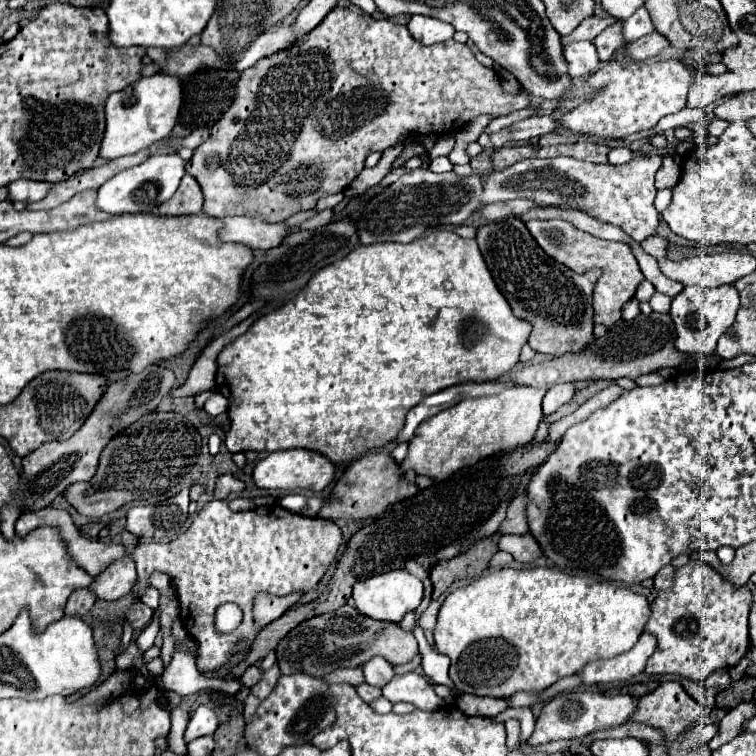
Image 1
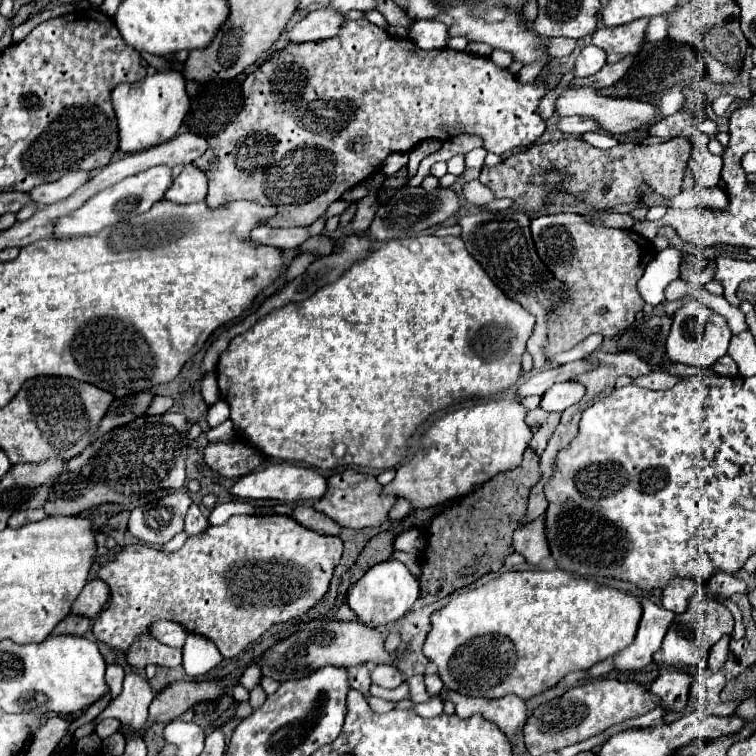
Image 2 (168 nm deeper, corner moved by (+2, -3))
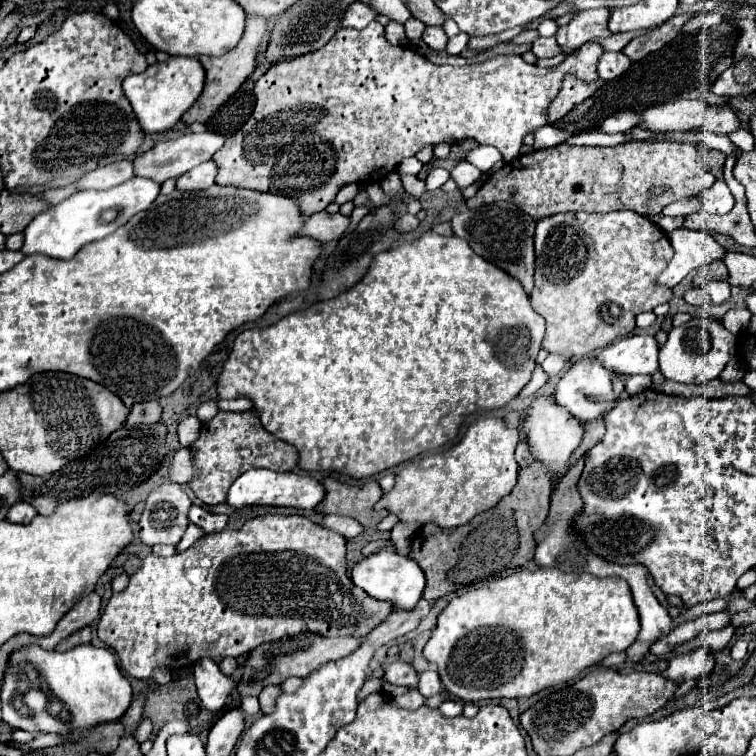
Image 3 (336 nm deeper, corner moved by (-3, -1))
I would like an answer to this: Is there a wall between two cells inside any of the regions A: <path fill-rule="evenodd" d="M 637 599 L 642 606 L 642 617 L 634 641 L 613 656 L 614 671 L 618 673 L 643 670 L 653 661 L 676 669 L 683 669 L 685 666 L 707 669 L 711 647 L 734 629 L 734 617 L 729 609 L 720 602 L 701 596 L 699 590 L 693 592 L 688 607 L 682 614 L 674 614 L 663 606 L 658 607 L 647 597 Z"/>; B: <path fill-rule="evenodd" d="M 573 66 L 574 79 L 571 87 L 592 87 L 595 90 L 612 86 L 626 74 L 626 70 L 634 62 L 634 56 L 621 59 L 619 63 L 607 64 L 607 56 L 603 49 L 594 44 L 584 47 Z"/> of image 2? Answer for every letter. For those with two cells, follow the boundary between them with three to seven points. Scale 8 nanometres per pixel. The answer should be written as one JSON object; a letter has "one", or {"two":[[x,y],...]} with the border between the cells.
{"A":{"two":[[675,614],[658,650],[652,656],[653,660]]},"B":{"two":[[606,64],[589,76],[575,76]]}}

